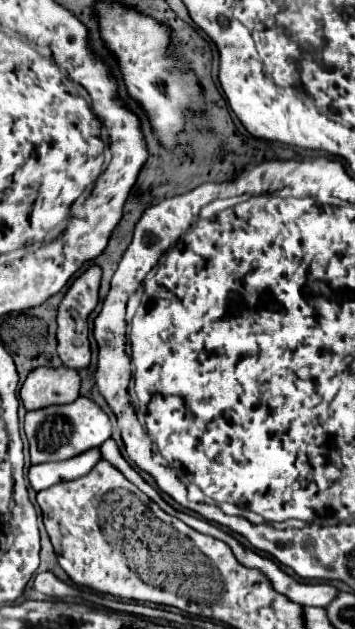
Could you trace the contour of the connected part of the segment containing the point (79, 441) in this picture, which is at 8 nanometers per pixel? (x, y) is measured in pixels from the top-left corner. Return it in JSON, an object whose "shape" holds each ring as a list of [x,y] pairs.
{"shape":[[[78,397],[70,405],[46,407],[42,411],[28,411],[24,431],[30,441],[30,459],[34,465],[48,461],[64,461],[76,457],[92,447],[100,447],[112,433],[108,415],[90,399]]]}

